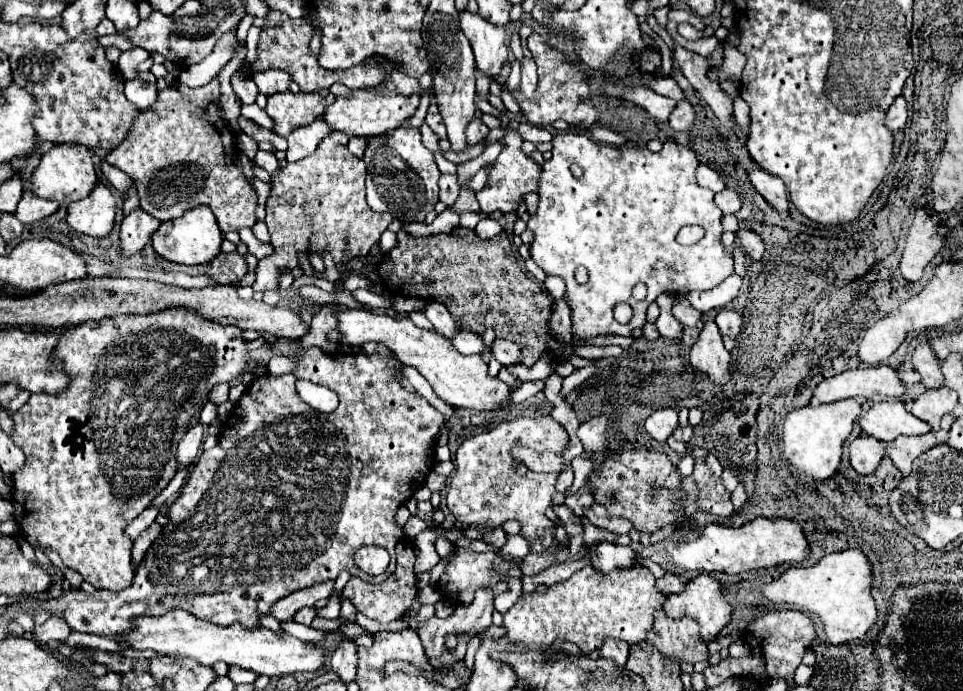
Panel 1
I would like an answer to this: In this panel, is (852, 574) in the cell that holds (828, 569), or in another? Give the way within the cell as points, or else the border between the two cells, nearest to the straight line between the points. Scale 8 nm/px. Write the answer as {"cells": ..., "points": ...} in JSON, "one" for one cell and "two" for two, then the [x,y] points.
{"cells":"one","points":[[840,572]]}

